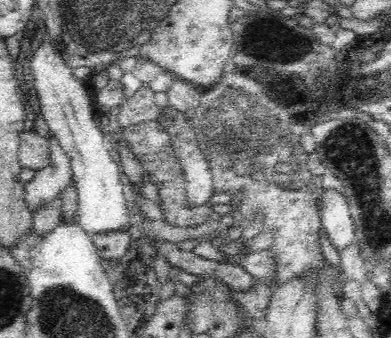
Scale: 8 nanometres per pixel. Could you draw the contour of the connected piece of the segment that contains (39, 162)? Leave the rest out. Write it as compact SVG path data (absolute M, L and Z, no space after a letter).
M35 131L22 132L18 146L22 168L38 171L51 164L51 143Z

